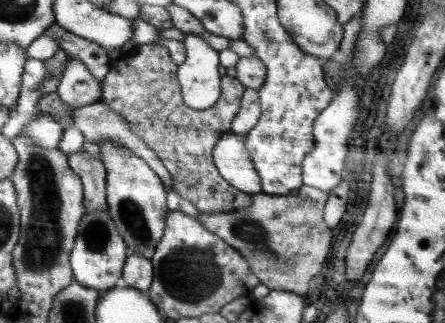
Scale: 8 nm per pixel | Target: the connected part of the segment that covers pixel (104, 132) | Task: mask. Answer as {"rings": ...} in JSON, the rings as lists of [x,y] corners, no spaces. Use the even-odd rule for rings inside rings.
{"rings":[[[100,100],[88,106],[73,109],[70,128],[79,128],[84,138],[94,140],[114,139],[134,152],[138,158],[144,159],[148,166],[157,174],[166,188],[166,192],[172,192],[172,178],[169,170],[154,153],[148,148],[136,134],[130,132],[124,118],[114,114],[114,111]]]}

